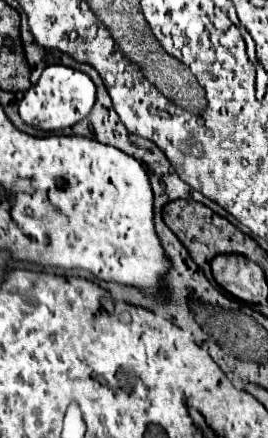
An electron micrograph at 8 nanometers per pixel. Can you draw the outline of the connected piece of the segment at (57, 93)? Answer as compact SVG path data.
M52 64L42 72L40 80L30 90L26 90L20 102L20 116L26 124L38 130L62 130L86 118L94 106L94 100L96 86L86 74L62 64Z

